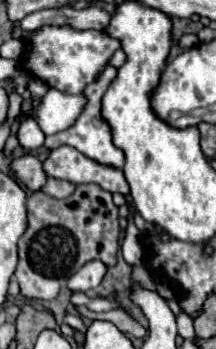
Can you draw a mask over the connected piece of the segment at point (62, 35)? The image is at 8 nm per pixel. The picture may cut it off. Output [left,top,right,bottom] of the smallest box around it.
[18,25,120,95]

